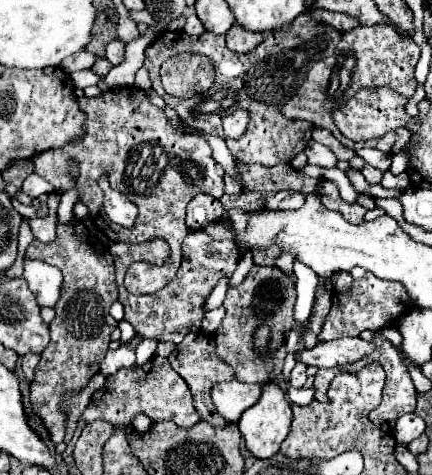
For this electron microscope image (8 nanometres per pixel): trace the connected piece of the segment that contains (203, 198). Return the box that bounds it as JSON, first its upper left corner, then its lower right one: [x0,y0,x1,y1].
[187,194,225,230]

